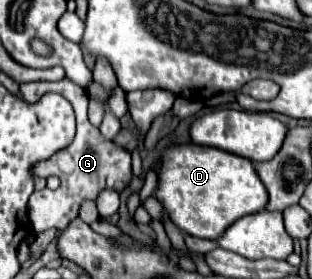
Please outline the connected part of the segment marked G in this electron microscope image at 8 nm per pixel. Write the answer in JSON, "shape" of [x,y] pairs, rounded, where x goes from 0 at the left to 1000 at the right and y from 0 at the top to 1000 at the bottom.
{"shape":[[[205,276],[186,297],[147,297],[147,290],[71,297],[64,326],[71,326],[71,348],[96,369],[128,362],[128,348],[141,333],[192,333],[199,348],[212,348],[231,369],[231,384],[244,398],[244,491],[237,491],[237,505],[212,534],[173,548],[173,563],[128,599],[128,613],[141,606],[141,620],[179,627],[192,642],[192,670],[179,685],[160,685],[154,670],[135,685],[109,685],[90,717],[87,749],[96,806],[112,835],[128,835],[154,814],[212,821],[212,806],[224,806],[250,778],[263,720],[276,720],[276,713],[308,720],[314,692],[333,677],[359,677],[372,692],[391,692],[417,663],[417,649],[423,649],[417,541],[372,520],[365,505],[333,498],[321,462],[295,455],[295,441],[282,434],[282,412],[276,412],[276,398],[282,398],[276,319],[231,297],[218,276]]]}

